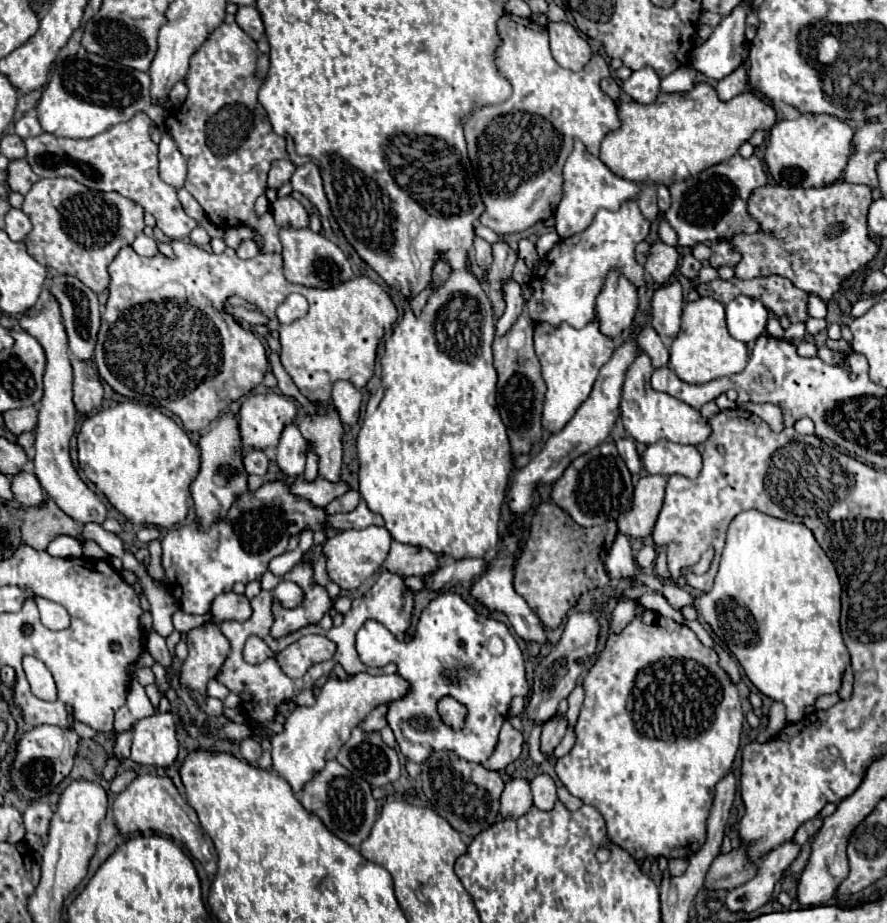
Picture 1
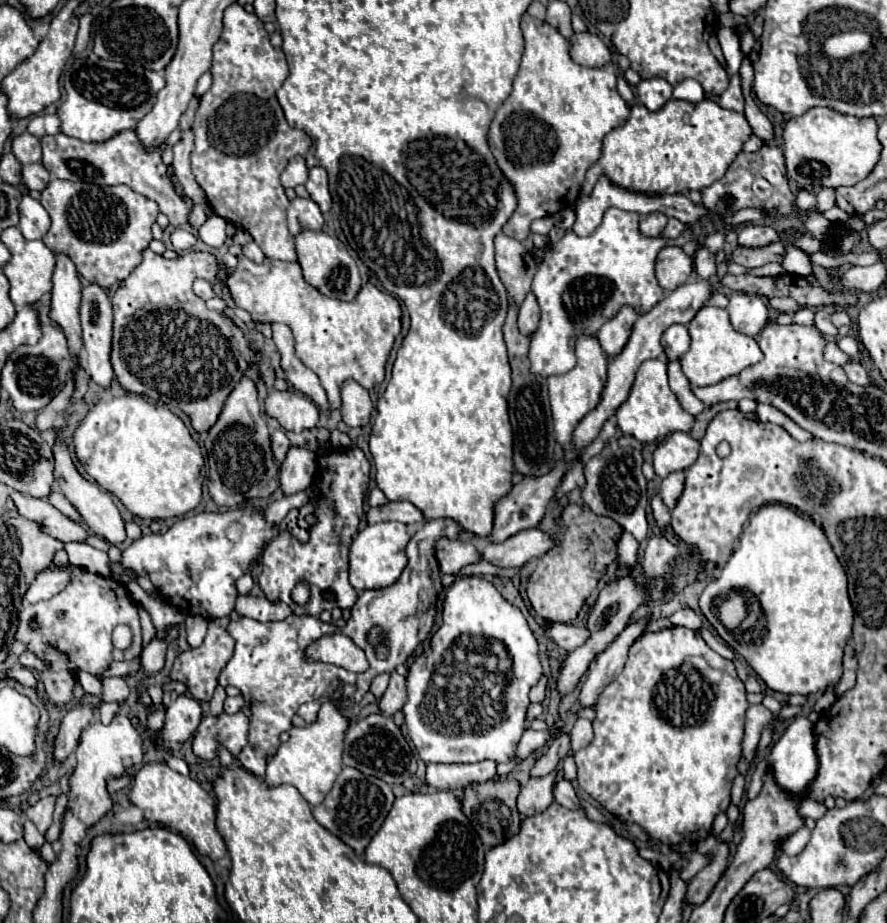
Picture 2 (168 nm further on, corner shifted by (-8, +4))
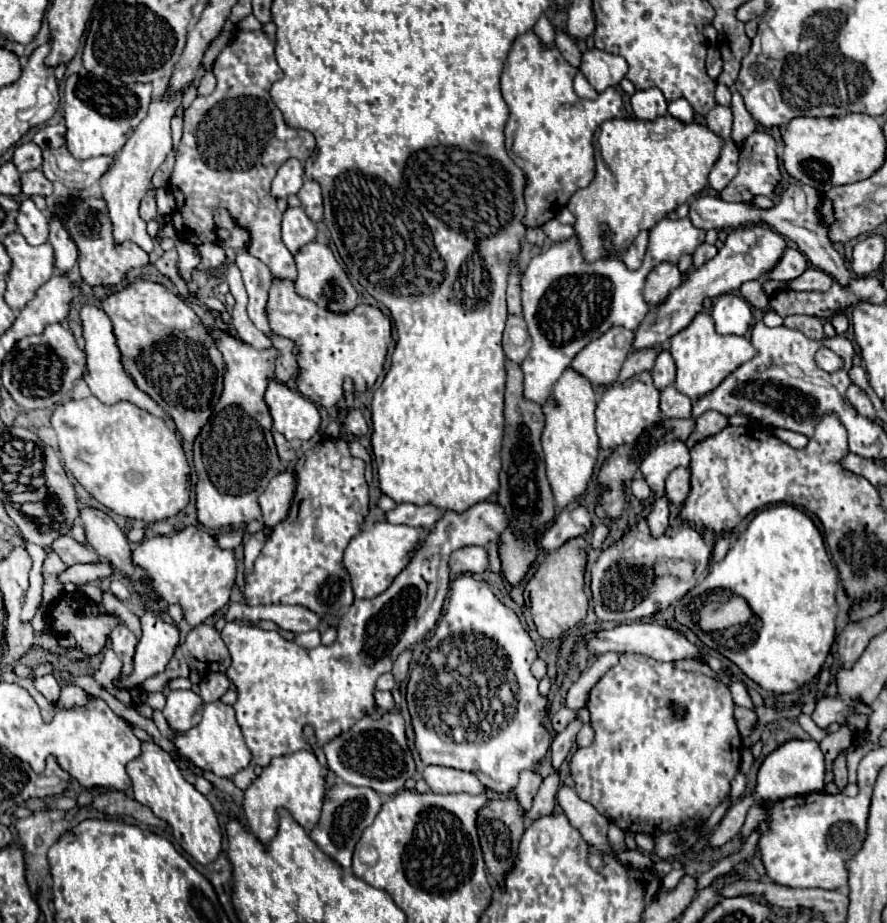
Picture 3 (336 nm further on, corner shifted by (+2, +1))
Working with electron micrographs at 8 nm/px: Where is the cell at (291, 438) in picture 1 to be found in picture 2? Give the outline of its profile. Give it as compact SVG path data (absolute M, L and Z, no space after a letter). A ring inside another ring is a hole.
M290 446L280 470L282 492L292 494L292 492L306 490L312 484L316 470L318 470L318 462L314 452L302 446Z

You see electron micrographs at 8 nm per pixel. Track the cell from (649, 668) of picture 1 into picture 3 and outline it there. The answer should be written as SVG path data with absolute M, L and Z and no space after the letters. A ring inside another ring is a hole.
M622 653L618 665L590 691L588 711L596 737L590 747L572 755L574 791L620 829L658 837L668 829L676 829L684 817L708 819L714 807L728 795L730 781L740 765L742 735L734 721L730 689L718 683L712 669L696 667L696 661L660 663L636 653Z

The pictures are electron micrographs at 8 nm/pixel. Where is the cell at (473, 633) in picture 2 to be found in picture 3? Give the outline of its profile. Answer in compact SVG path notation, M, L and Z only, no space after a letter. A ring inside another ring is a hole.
M472 575L458 577L450 587L448 611L440 617L428 647L422 649L420 659L414 663L412 679L406 689L416 749L422 763L470 771L478 775L486 789L504 795L514 791L522 769L538 771L550 749L552 735L544 727L548 699L540 695L538 679L530 673L530 665L536 657L536 643L520 625L518 615L500 603L484 581Z

